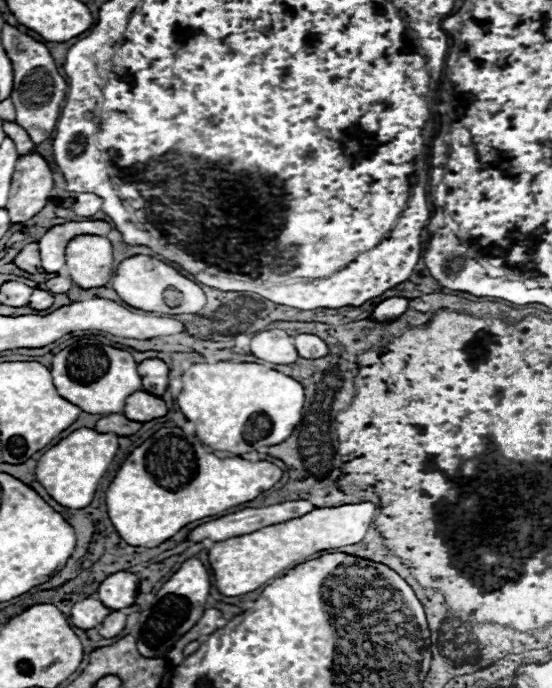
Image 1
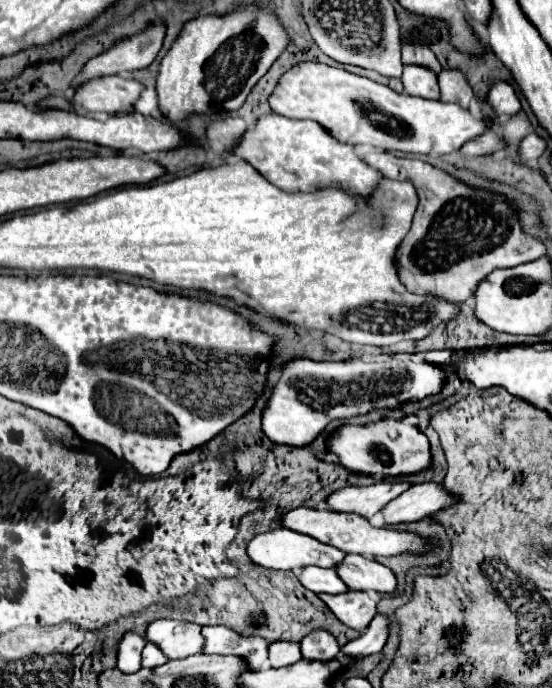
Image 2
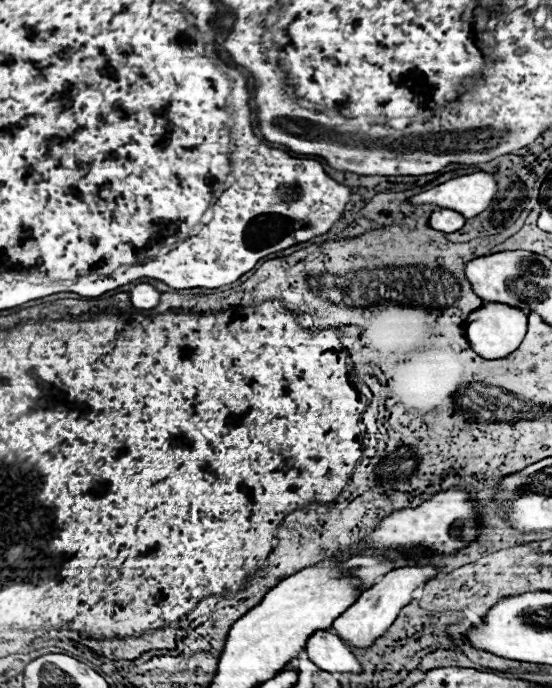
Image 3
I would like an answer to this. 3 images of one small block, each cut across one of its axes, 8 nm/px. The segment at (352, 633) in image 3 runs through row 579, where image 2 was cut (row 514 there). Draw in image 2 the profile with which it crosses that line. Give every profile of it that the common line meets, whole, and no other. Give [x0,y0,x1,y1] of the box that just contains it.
[382,482,456,524]

